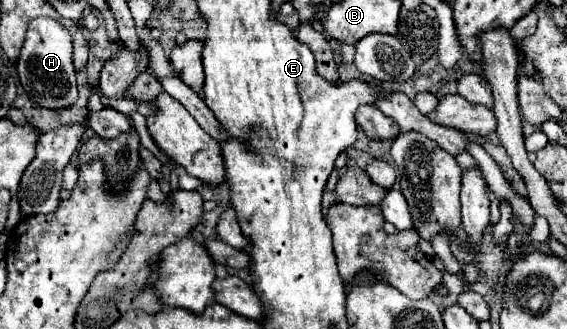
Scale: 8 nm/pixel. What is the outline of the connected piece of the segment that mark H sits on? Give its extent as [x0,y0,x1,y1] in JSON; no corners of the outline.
[16,18,78,110]

